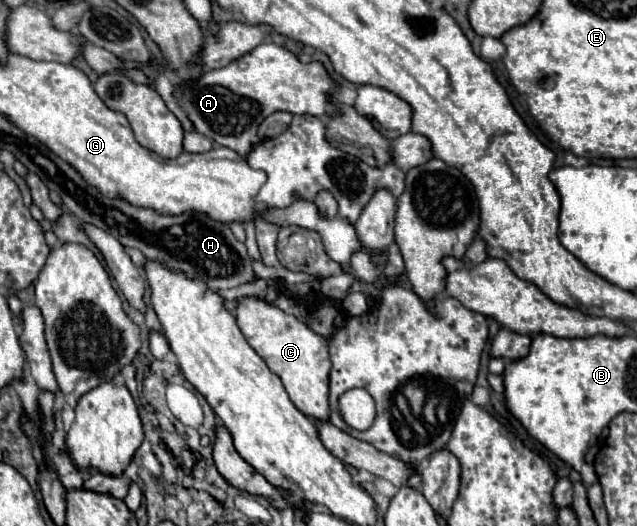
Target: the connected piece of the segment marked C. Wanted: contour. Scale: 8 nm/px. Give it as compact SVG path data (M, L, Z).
M254 297L238 299L236 321L248 345L266 361L268 369L282 379L282 385L294 407L318 423L328 421L328 377L332 367L328 341L314 333L308 325L298 321L294 315L288 315L278 307Z

